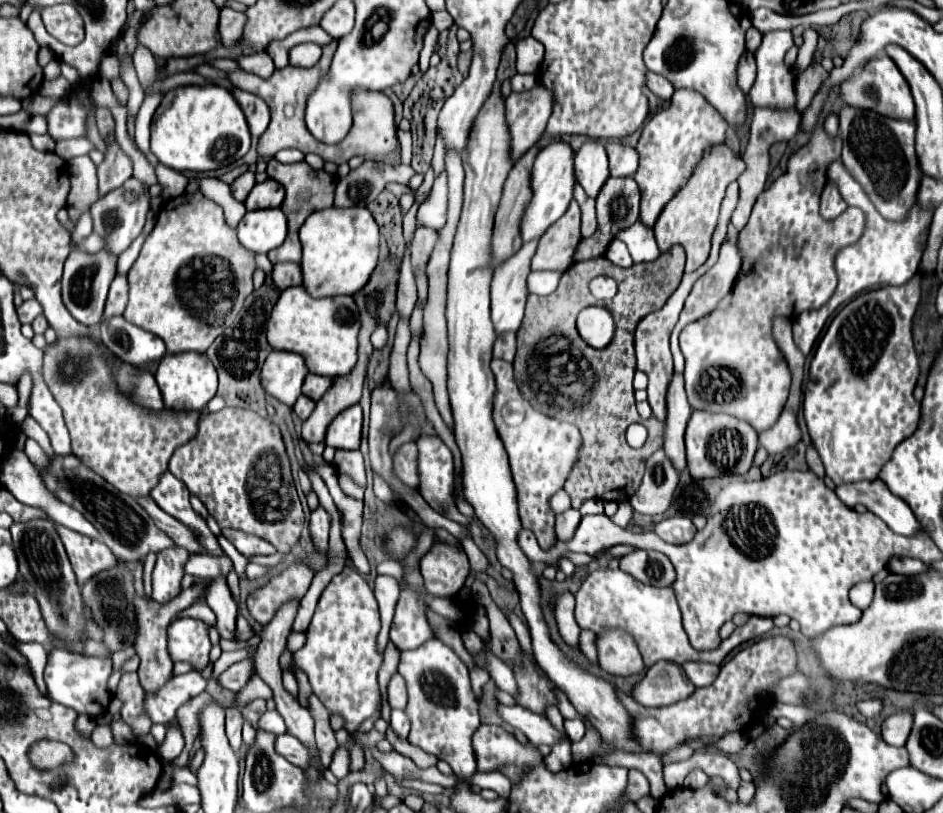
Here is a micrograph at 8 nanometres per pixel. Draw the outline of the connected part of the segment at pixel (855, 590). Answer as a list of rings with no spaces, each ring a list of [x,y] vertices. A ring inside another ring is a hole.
[[[861,581],[861,583],[853,585],[849,591],[851,603],[859,609],[866,609],[867,605],[873,601],[873,587],[875,587],[873,581]]]

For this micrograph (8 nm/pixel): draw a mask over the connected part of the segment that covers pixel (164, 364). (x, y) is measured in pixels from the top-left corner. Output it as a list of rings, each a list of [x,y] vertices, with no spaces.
[[[179,353],[165,355],[155,371],[157,385],[161,389],[165,407],[171,411],[201,411],[215,397],[217,371],[211,361],[201,353]]]

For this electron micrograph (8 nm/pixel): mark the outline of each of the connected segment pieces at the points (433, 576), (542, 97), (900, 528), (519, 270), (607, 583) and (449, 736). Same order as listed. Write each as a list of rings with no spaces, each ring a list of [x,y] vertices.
[[[433,543],[419,565],[427,593],[435,597],[455,597],[469,575],[469,561],[463,551],[447,543]]]
[[[533,87],[531,91],[511,93],[505,101],[505,119],[511,133],[511,161],[521,159],[537,141],[539,133],[543,133],[543,125],[547,125],[547,117],[551,115],[551,93],[543,93],[543,89]]]
[[[881,479],[857,481],[855,485],[839,485],[835,493],[847,507],[855,507],[857,503],[865,505],[897,535],[913,537],[923,531],[911,507],[903,499],[893,495]]]
[[[537,241],[531,245],[523,245],[499,273],[493,273],[491,283],[491,319],[495,325],[495,333],[501,337],[505,333],[515,333],[523,319],[525,299],[527,299],[527,275],[529,263],[535,255]]]
[[[599,569],[593,571],[581,585],[581,589],[575,593],[577,605],[575,605],[575,619],[581,629],[591,629],[593,633],[601,633],[607,627],[623,627],[629,629],[635,637],[639,651],[643,655],[643,661],[647,667],[655,665],[657,661],[673,661],[677,665],[683,665],[685,661],[705,661],[719,665],[737,645],[757,639],[763,633],[767,633],[773,627],[773,621],[767,617],[751,617],[747,625],[737,627],[729,639],[721,641],[721,645],[713,651],[697,651],[691,647],[687,633],[681,625],[681,611],[677,605],[677,597],[673,587],[653,587],[645,585],[637,579],[633,579],[629,573],[621,569]]]
[[[433,637],[425,641],[421,647],[401,653],[399,675],[403,675],[403,679],[407,681],[409,691],[409,743],[447,761],[459,779],[471,777],[477,769],[473,733],[479,729],[481,723],[477,713],[477,699],[469,683],[467,665],[457,657],[457,653],[449,645]]]

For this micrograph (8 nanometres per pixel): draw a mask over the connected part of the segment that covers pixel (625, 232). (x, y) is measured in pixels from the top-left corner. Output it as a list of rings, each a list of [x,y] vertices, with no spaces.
[[[641,219],[635,221],[631,227],[621,229],[615,239],[623,241],[629,247],[631,257],[635,263],[645,263],[645,261],[655,261],[659,257],[659,249],[653,237],[653,229],[647,227]]]

